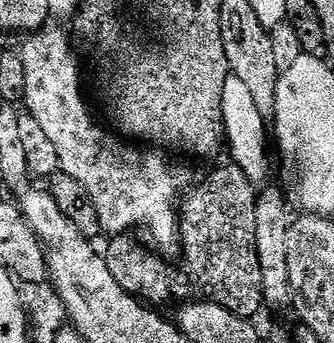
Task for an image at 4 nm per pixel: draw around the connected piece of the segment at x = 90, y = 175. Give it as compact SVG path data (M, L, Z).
M46 25L40 31L26 34L25 44L19 47L27 77L24 110L31 117L35 117L35 121L39 121L39 126L47 133L47 138L55 144L61 170L67 173L67 177L75 177L75 181L79 181L79 185L87 189L91 201L95 201L101 229L106 236L116 237L133 233L133 230L142 231L147 238L153 239L152 246L162 256L178 254L181 251L179 200L190 190L194 182L192 173L185 167L173 168L161 156L164 154L160 150L134 145L118 137L112 130L104 131L97 124L97 119L93 116L84 93L81 92L81 63L73 52L73 43L63 28L53 26Z

